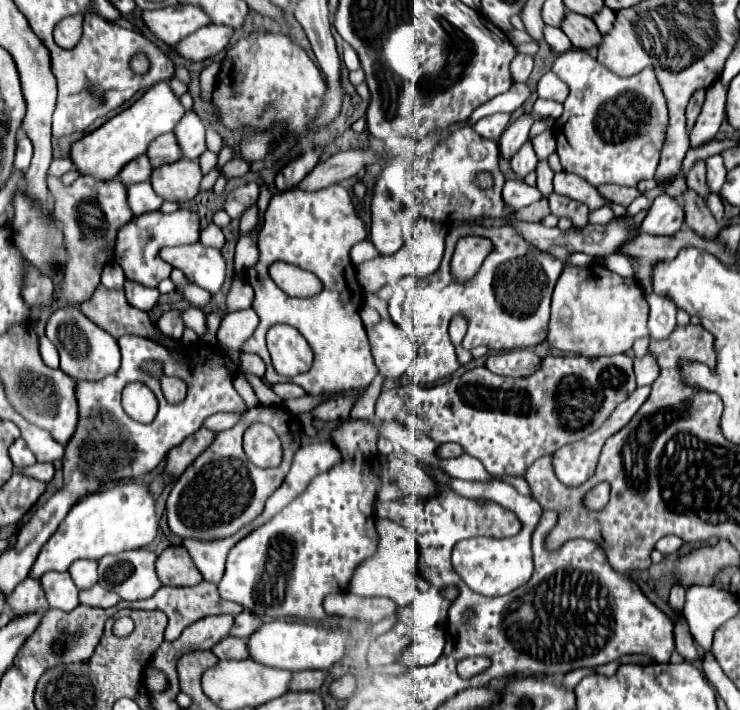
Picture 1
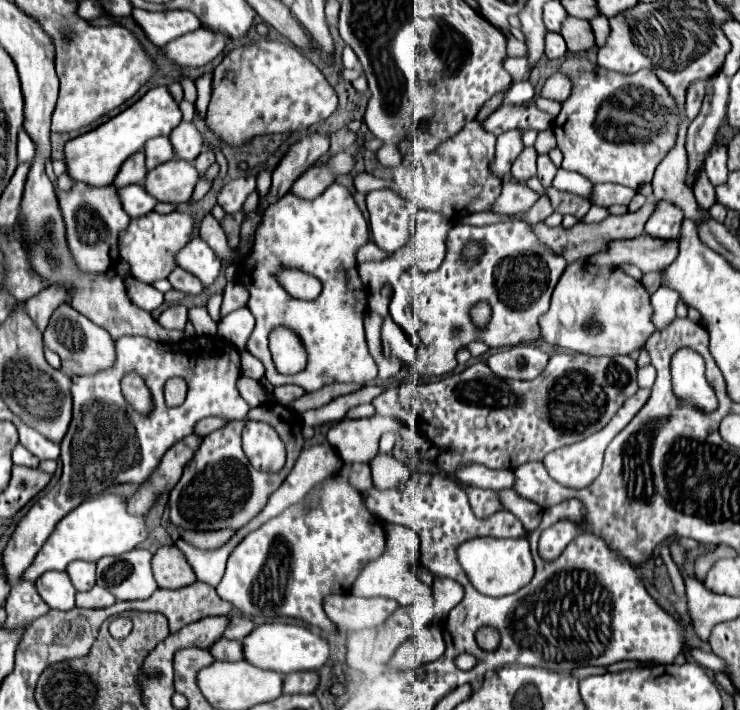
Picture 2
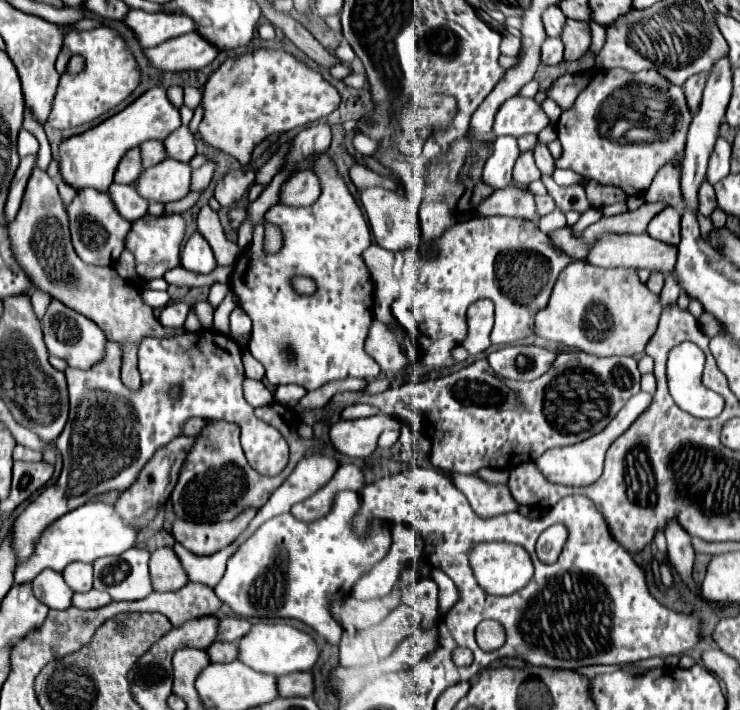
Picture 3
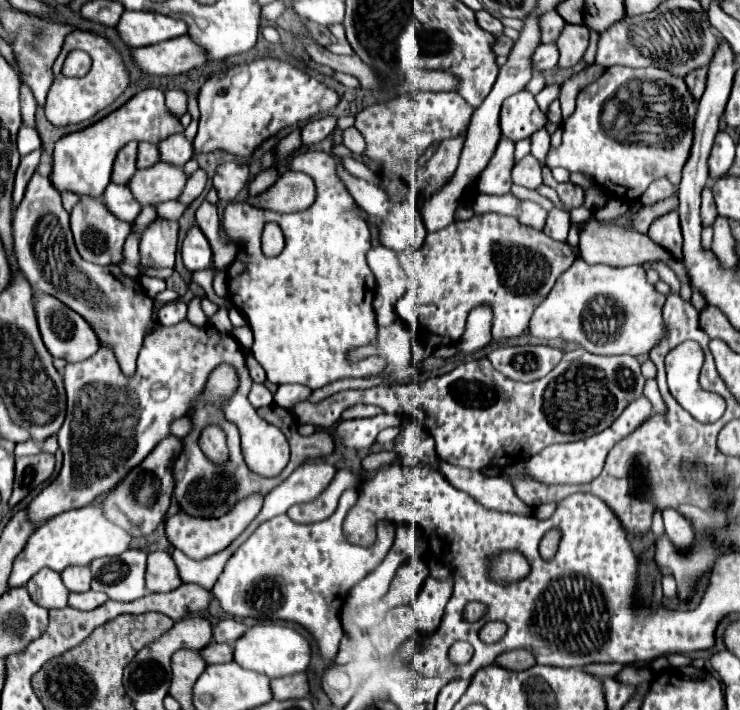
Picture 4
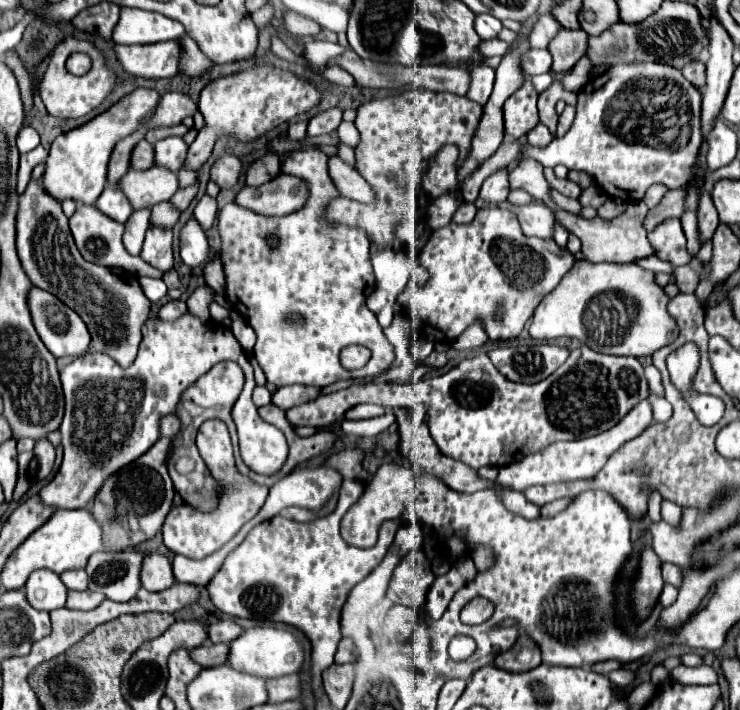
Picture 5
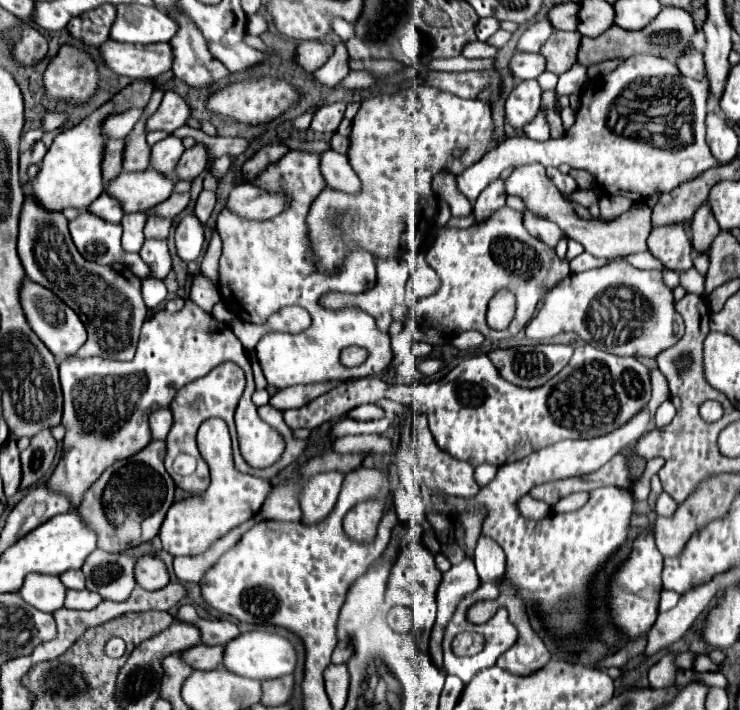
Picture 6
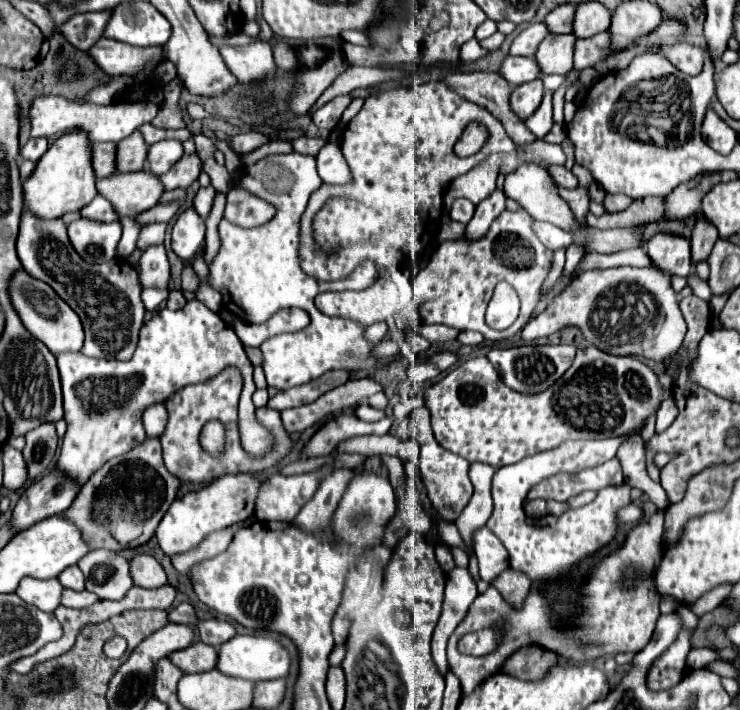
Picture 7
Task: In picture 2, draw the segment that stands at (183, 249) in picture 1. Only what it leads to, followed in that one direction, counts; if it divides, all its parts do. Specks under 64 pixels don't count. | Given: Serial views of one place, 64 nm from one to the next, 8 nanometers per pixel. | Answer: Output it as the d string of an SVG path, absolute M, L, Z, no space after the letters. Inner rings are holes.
M200 236L192 238L178 252L176 262L180 268L198 276L204 286L212 284L218 278L218 274L222 272L222 262L218 260L218 256L212 252L212 248Z

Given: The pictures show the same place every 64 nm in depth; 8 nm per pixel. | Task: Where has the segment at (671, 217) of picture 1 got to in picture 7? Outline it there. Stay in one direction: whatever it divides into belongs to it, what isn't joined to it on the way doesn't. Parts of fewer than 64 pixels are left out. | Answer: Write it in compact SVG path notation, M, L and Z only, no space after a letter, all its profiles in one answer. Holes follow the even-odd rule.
M656 234L646 244L652 266L670 276L688 276L692 272L690 242L674 234Z

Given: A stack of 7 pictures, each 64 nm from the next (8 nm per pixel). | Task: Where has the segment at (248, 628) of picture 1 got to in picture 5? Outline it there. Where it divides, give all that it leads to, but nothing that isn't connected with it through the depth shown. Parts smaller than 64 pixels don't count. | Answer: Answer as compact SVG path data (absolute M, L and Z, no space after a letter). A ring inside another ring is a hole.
M218 620L214 624L208 624L206 628L208 632L208 640L212 644L230 644L234 638L238 638L242 634L242 628L234 622L234 620Z

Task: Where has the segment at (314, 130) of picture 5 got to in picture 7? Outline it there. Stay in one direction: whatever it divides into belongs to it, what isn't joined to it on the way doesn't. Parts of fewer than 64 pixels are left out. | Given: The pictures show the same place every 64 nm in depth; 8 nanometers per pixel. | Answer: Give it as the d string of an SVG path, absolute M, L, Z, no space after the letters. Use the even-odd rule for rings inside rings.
M342 94L342 96L336 96L334 100L330 100L328 104L324 104L322 108L318 108L314 114L312 114L312 120L316 122L318 128L326 128L326 130L332 130L336 126L336 122L340 120L342 112L346 110L346 106L352 102L352 96L348 94Z

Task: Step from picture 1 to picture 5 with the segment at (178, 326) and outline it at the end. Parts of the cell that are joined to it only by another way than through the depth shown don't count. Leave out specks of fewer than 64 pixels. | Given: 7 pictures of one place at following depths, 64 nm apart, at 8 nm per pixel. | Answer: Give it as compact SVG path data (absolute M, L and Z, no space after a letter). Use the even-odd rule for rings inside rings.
M170 300L170 302L166 302L160 308L158 316L164 318L164 320L174 320L174 318L180 318L180 314L184 314L184 312L186 312L186 302L182 302L182 300Z

